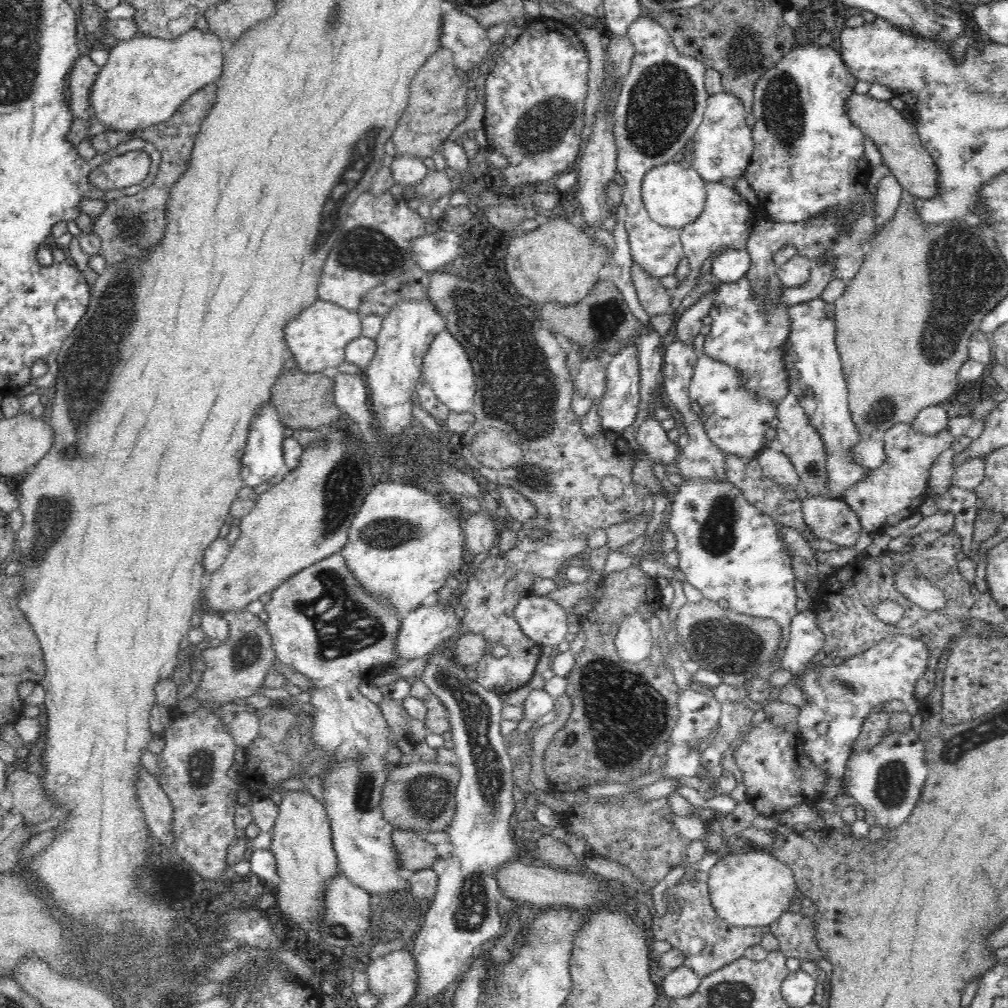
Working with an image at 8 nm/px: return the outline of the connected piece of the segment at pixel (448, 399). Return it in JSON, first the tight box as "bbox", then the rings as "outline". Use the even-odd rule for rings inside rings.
{"bbox":[422,330,476,413],"outline":[[[447,330],[439,332],[423,358],[422,380],[429,382],[435,396],[450,412],[471,413],[475,404],[476,375],[464,347]]]}

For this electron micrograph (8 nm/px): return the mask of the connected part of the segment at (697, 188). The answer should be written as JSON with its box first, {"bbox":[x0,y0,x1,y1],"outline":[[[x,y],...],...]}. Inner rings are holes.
{"bbox":[641,160,707,229],"outline":[[[673,160],[652,167],[646,172],[642,181],[641,193],[652,220],[662,226],[679,229],[694,222],[704,210],[707,202],[707,192],[702,177],[690,165]]]}

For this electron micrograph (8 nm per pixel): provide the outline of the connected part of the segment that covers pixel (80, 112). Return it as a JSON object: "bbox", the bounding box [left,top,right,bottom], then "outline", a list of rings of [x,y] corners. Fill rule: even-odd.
{"bbox":[68,56,100,122],"outline":[[[80,56],[68,74],[71,112],[86,122],[91,122],[93,119],[89,105],[89,94],[100,69],[90,59],[90,56]]]}

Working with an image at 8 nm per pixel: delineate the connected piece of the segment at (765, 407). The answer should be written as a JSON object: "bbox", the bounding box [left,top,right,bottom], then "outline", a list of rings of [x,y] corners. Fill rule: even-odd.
{"bbox":[690,353,777,457],"outline":[[[698,353],[698,362],[690,381],[690,409],[704,423],[706,435],[720,451],[738,457],[757,457],[759,451],[767,448],[765,440],[770,422],[777,416],[777,408],[770,401],[762,401],[750,395],[743,382],[744,374],[739,374],[731,366],[710,358],[706,353]]]}

